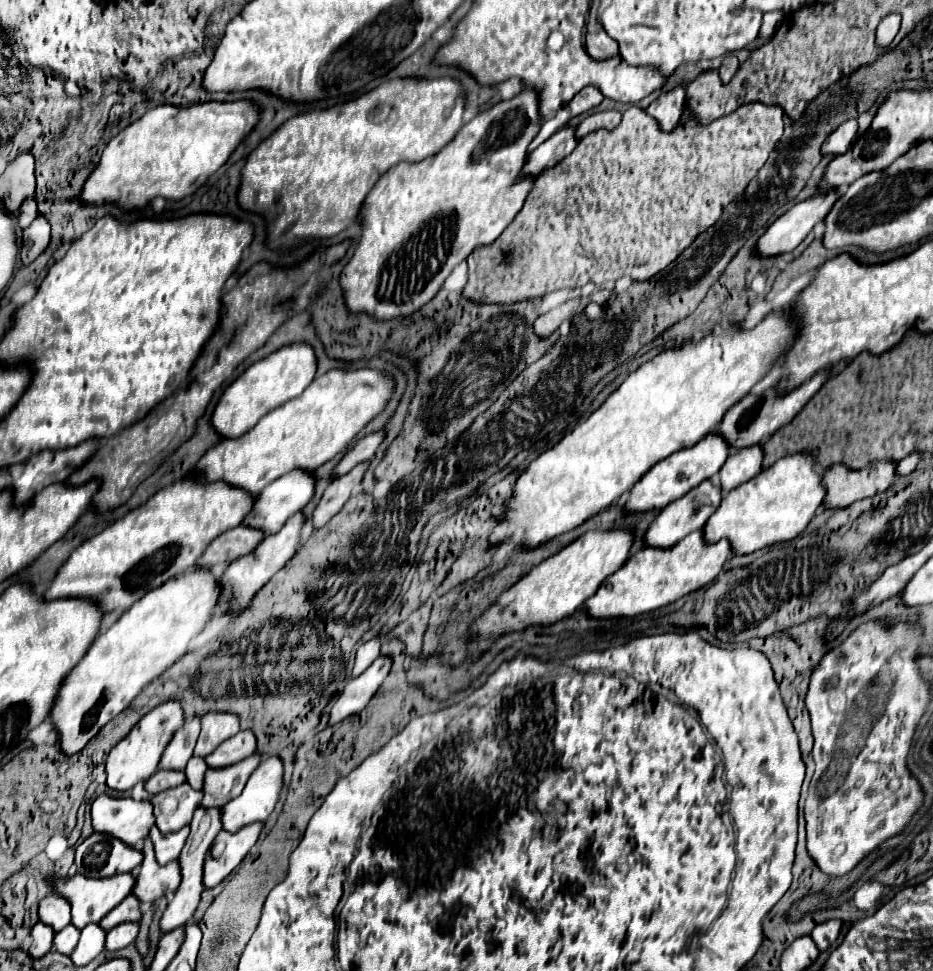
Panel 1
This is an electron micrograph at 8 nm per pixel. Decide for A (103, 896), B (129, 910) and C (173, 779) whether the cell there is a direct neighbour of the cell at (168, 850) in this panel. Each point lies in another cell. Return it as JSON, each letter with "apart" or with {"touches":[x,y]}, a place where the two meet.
{"A":"apart","B":"apart","C":"apart"}

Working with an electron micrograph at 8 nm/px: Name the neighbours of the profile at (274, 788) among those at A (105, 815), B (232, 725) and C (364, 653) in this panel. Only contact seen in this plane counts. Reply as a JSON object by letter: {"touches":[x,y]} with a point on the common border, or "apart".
{"A":"apart","B":"apart","C":"apart"}

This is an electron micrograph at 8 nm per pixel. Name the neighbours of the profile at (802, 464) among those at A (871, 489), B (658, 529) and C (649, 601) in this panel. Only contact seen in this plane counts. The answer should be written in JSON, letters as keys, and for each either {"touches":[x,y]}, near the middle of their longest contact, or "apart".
{"A":{"touches":[824,487]},"B":{"touches":[712,512]},"C":{"touches":[716,542]}}

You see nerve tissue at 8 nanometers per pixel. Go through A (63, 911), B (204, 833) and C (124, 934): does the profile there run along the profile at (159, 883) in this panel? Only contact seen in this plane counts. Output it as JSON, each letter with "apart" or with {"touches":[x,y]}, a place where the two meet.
{"A":"apart","B":{"touches":[179,877]},"C":"apart"}

